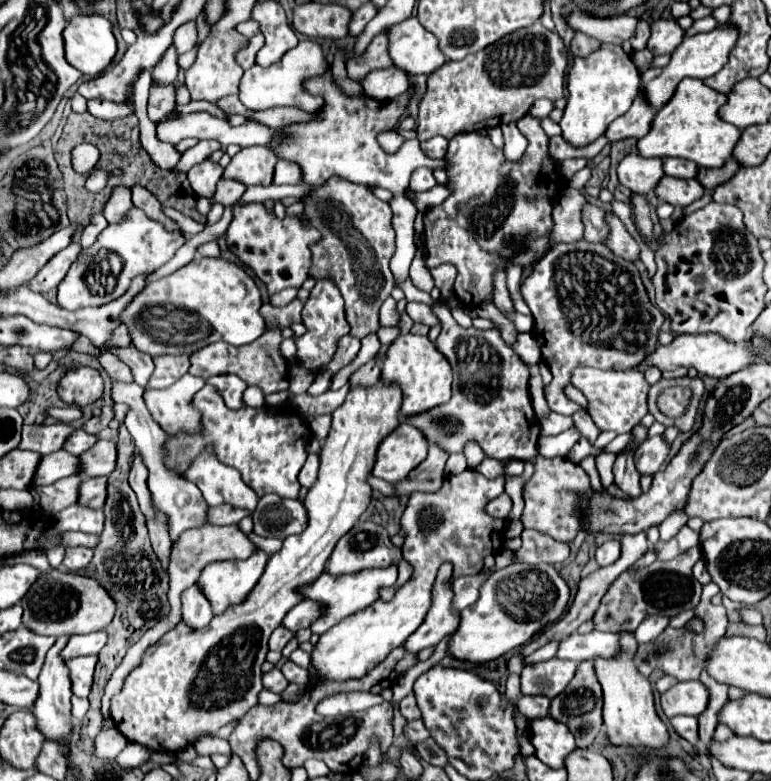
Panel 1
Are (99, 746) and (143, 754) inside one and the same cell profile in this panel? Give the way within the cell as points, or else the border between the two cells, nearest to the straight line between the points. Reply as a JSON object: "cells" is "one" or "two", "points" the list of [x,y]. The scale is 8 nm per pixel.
{"cells":"two","points":[[115,761],[118,755],[124,750],[124,747],[128,744],[128,742]]}

